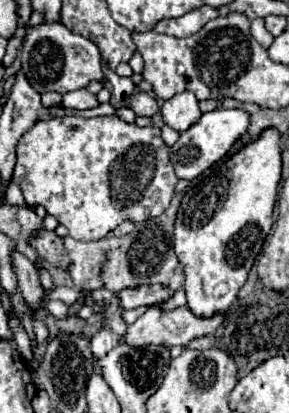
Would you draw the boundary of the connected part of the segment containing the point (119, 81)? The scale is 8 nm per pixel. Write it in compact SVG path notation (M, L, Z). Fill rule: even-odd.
M102 60L102 70L106 79L112 85L112 94L117 100L125 100L135 92L136 85L130 77L121 78L114 71L108 68L108 62Z

